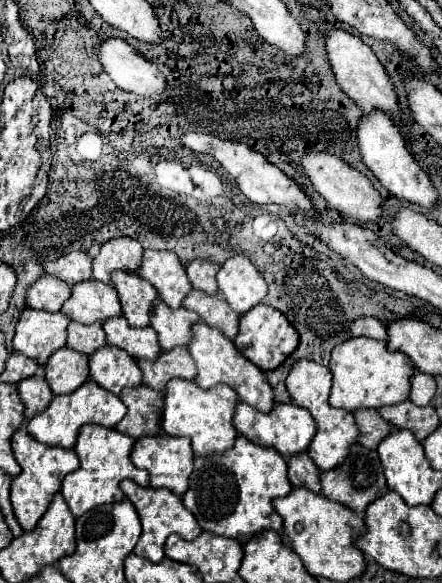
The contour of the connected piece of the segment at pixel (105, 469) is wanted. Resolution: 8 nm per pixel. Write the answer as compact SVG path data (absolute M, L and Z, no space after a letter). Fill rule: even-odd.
M87 424L81 428L77 444L75 444L75 454L79 456L81 464L75 472L65 476L63 486L61 486L61 494L63 494L65 502L69 504L73 516L81 516L87 510L101 506L101 504L121 502L125 498L125 494L121 492L119 482L125 478L137 482L139 486L149 486L149 472L139 470L131 464L133 444L135 444L135 440L131 436L125 436L113 428L103 428L103 426L95 426L95 424Z

